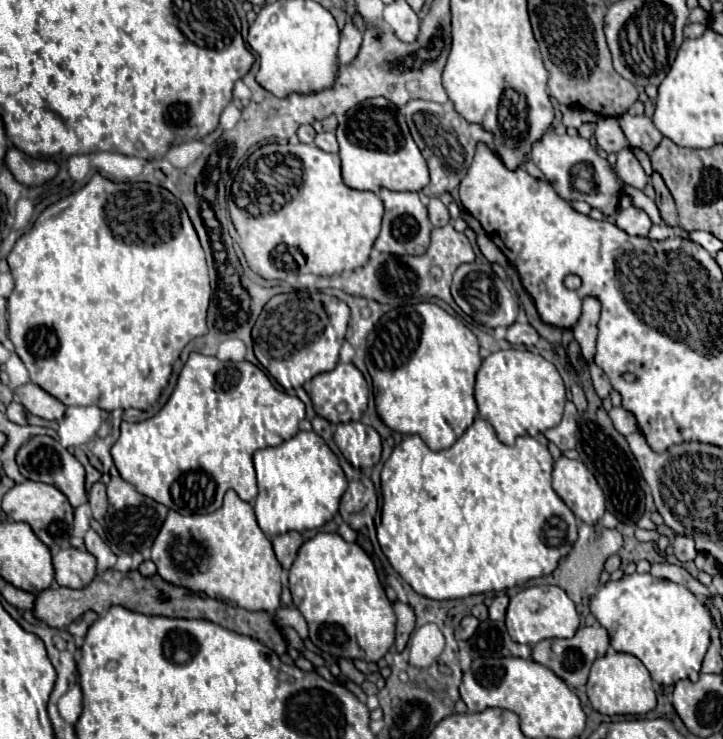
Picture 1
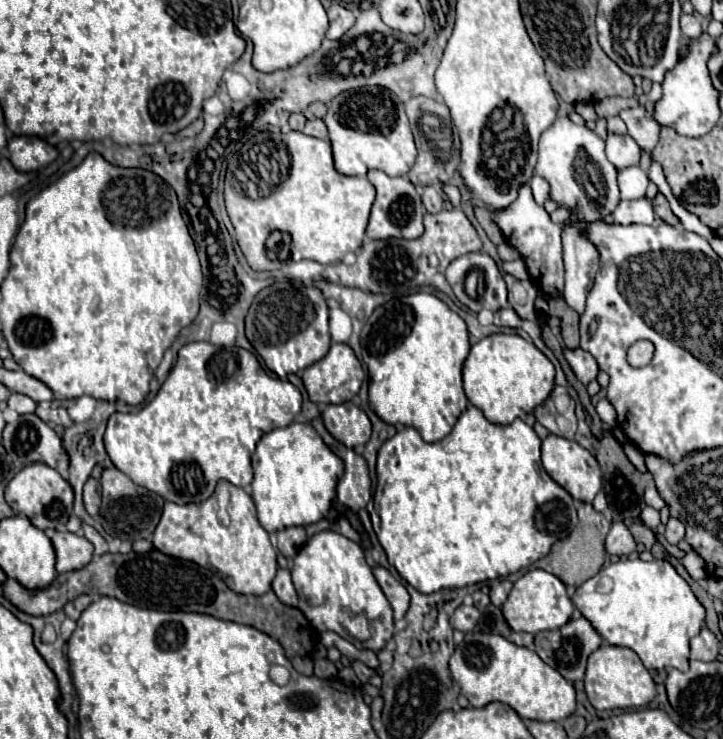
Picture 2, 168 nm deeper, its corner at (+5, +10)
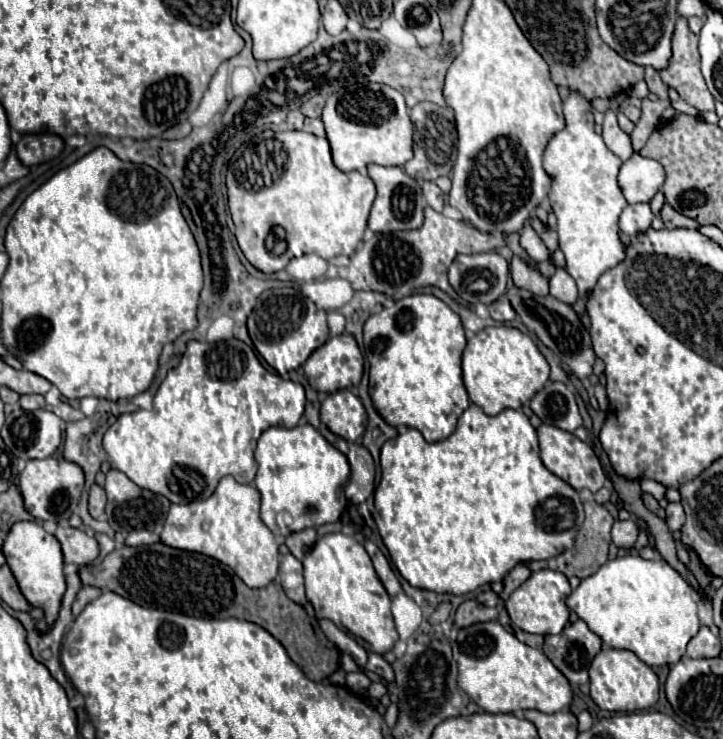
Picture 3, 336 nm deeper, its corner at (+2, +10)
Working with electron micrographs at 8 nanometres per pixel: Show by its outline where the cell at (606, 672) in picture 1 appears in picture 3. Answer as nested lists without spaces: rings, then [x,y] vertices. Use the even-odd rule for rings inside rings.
[[[600,650],[590,666],[590,696],[602,708],[610,712],[634,712],[652,708],[658,702],[660,682],[650,666],[646,666],[630,650]]]

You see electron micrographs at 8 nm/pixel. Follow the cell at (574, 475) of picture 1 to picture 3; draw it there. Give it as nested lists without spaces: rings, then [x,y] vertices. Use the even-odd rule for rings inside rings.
[[[542,424],[538,428],[538,440],[540,440],[540,458],[542,458],[544,466],[552,474],[556,474],[564,482],[568,482],[576,492],[580,492],[582,488],[588,488],[590,492],[598,492],[604,486],[606,476],[602,472],[598,456],[594,454],[590,444],[582,442],[580,438],[576,438],[570,432],[564,432],[564,430],[560,430],[556,426],[548,426],[548,424]]]

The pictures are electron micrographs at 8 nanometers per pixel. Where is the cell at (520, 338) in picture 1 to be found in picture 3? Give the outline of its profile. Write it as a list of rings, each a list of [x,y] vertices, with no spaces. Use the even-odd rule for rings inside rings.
[[[506,298],[496,300],[494,304],[488,306],[488,309],[490,316],[492,316],[494,320],[498,320],[498,322],[510,322],[510,320],[516,318],[516,312],[514,312],[514,309]]]

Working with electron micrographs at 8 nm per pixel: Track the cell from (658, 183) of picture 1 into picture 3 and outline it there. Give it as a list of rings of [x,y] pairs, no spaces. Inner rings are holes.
[[[668,202],[662,206],[660,216],[662,216],[662,220],[664,220],[666,228],[692,228],[692,230],[694,230],[694,228],[698,228],[698,222],[696,222],[696,220],[690,220],[688,216],[678,214],[674,208],[670,208],[670,204],[668,204]]]

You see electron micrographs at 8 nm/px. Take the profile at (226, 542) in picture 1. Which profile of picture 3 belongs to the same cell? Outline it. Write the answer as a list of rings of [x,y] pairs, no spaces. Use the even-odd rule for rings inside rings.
[[[224,476],[208,500],[190,504],[172,504],[160,540],[170,548],[182,548],[210,556],[238,574],[248,588],[262,588],[278,574],[278,546],[272,532],[260,520],[260,494],[254,486],[238,484]]]

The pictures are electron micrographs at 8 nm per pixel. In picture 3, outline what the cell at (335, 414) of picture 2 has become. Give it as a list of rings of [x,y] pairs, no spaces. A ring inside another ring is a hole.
[[[338,390],[322,402],[320,420],[334,434],[342,436],[348,442],[356,442],[366,430],[368,416],[362,402],[350,390]]]

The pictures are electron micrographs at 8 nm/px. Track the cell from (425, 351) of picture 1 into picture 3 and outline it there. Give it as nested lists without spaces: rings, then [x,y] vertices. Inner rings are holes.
[[[412,294],[370,316],[364,326],[364,356],[370,364],[370,398],[378,414],[392,426],[404,424],[420,430],[426,442],[440,442],[448,438],[454,432],[460,414],[470,406],[460,368],[464,348],[466,336],[460,316],[436,296]]]

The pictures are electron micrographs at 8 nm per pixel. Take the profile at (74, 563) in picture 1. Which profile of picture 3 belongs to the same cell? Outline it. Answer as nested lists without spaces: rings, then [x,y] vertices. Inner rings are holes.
[[[58,528],[56,534],[58,542],[62,544],[64,564],[76,564],[76,566],[88,566],[98,556],[98,542],[96,538],[84,534],[78,528]]]

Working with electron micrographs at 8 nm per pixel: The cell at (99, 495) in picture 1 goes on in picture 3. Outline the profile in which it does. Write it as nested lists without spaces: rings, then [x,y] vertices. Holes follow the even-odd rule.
[[[94,484],[90,488],[90,498],[88,498],[90,516],[92,518],[102,518],[104,516],[104,506],[106,506],[106,492],[98,484]]]

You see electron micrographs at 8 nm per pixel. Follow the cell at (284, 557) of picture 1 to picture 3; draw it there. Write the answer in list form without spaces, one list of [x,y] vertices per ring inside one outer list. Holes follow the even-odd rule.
[[[306,528],[302,532],[292,532],[290,536],[286,536],[286,546],[292,552],[292,556],[298,560],[302,560],[306,556],[306,552],[312,548],[314,542],[316,542],[314,528]]]

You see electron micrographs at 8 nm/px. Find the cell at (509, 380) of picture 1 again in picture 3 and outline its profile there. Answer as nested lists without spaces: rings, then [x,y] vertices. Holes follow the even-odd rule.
[[[490,326],[478,332],[462,354],[462,378],[470,400],[486,414],[496,416],[506,408],[520,410],[550,378],[550,366],[528,334],[512,326]]]

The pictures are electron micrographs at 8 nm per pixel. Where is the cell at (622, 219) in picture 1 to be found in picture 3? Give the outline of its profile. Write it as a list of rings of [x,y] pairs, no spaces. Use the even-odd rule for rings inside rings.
[[[644,202],[628,204],[620,214],[620,230],[626,236],[636,236],[650,228],[652,218],[654,218],[654,214],[648,204],[644,204]]]

